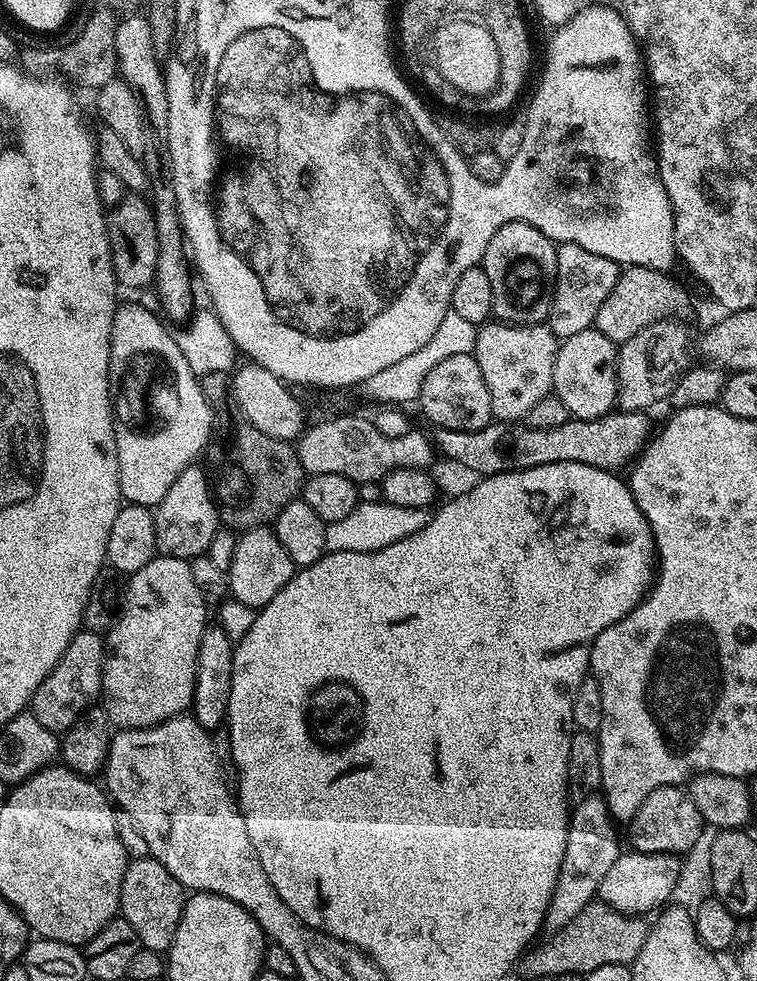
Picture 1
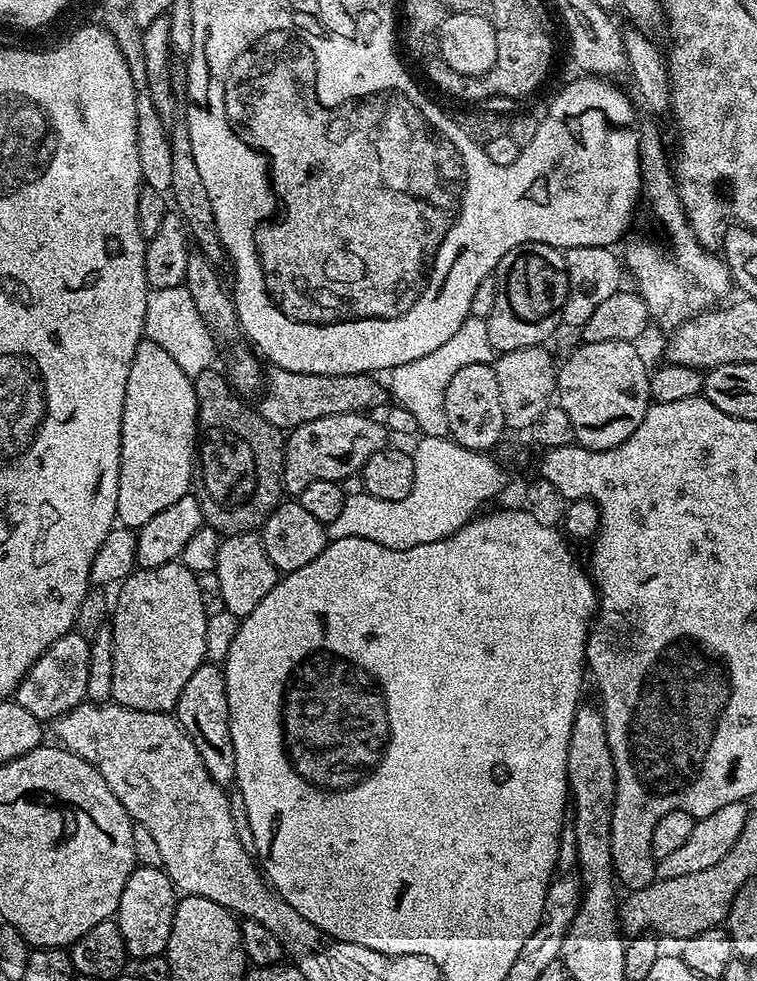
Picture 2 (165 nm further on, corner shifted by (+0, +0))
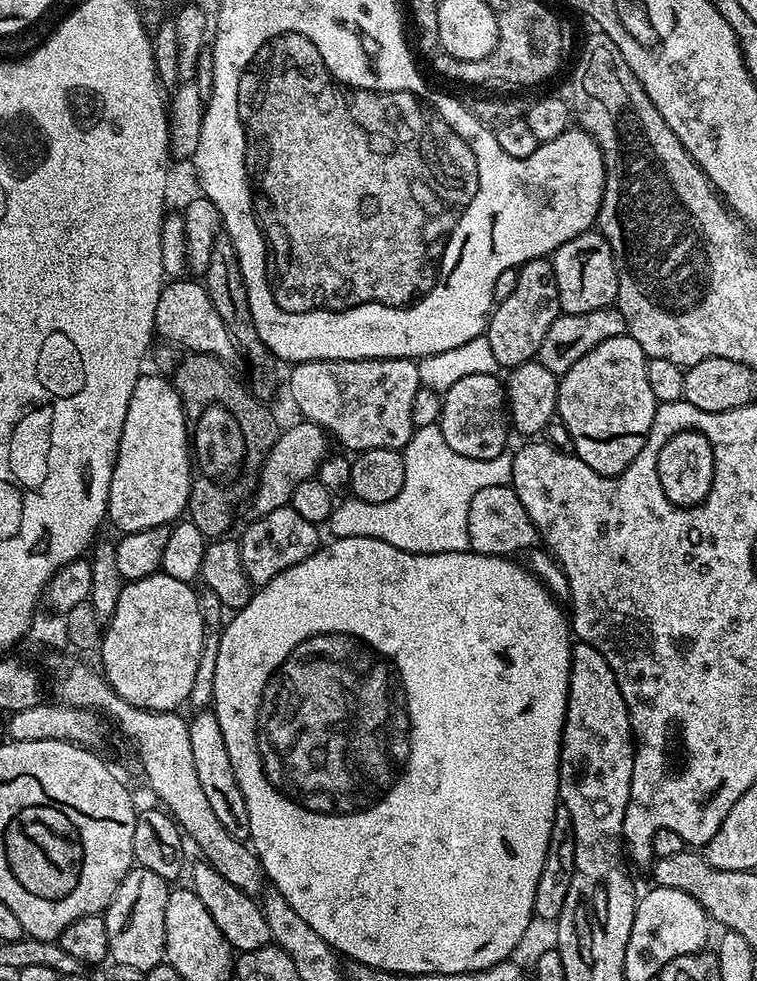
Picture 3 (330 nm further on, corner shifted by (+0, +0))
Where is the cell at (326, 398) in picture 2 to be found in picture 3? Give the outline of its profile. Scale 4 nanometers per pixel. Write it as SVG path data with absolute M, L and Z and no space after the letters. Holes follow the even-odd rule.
M172 278L165 283L163 290L158 294L158 310L154 310L156 323L155 335L161 341L175 346L177 349L187 350L189 353L207 352L225 362L232 362L238 347L226 326L222 324L218 311L210 300L205 285L196 278Z

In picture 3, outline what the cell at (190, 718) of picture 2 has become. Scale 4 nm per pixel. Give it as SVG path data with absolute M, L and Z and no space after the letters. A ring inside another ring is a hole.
M200 710L196 717L188 720L190 751L194 753L194 770L198 773L198 782L206 799L210 801L210 810L218 817L218 822L230 830L234 838L247 841L250 837L250 814L246 810L246 798L234 778L234 766L230 766L230 750L226 750L226 738L222 738L222 726L218 726L215 711Z

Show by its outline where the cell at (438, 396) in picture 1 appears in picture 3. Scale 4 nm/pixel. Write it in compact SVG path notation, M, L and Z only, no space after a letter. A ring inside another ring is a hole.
M470 374L459 382L454 382L450 390L442 393L442 410L438 427L442 438L446 438L446 446L454 450L454 454L462 454L462 458L478 458L489 460L498 458L509 447L508 398L505 385L499 375Z

